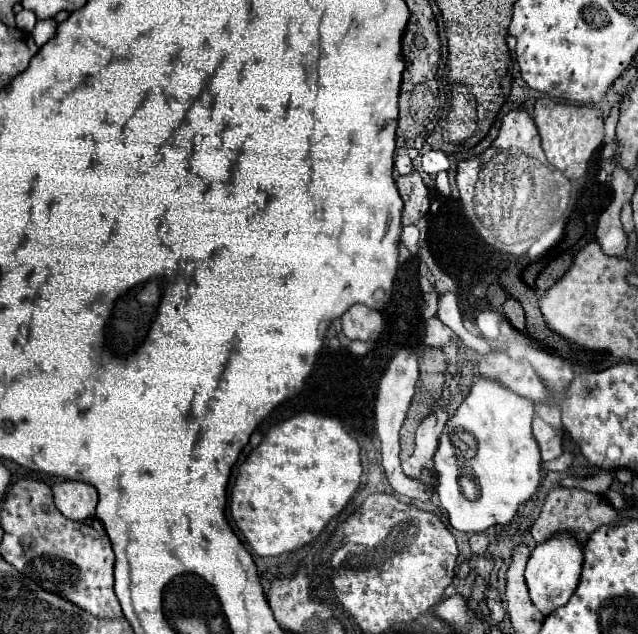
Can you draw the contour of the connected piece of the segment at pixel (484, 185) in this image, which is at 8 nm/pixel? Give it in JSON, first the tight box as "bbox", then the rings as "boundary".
{"bbox":[457,110,571,256],"boundary":[[[525,110],[507,112],[501,122],[499,136],[495,138],[491,148],[471,160],[459,162],[457,188],[461,194],[463,214],[471,222],[475,232],[489,246],[501,250],[503,254],[511,254],[511,256],[523,256],[531,248],[531,244],[557,220],[557,216],[565,212],[567,202],[569,202],[569,192],[571,192],[569,180],[559,170],[555,170],[555,166],[551,166],[547,158],[543,156],[537,126]]]}

